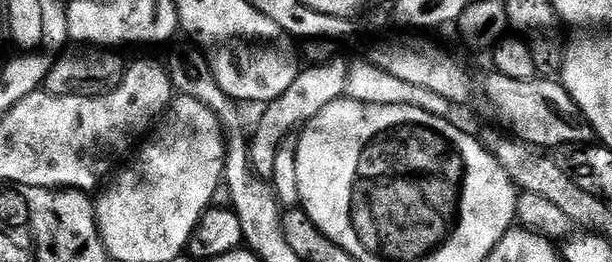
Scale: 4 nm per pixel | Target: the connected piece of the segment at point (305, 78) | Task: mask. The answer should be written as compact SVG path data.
M341 61L323 63L321 66L313 65L308 69L310 71L302 70L298 74L295 85L291 85L291 89L287 89L287 93L283 93L283 97L279 97L262 110L265 112L262 113L261 120L257 123L257 132L251 135L250 161L254 174L263 180L272 180L273 167L269 163L276 161L277 150L280 149L285 135L291 134L293 130L296 132L298 128L308 123L323 110L327 103L333 103L346 94L347 67L345 71Z

